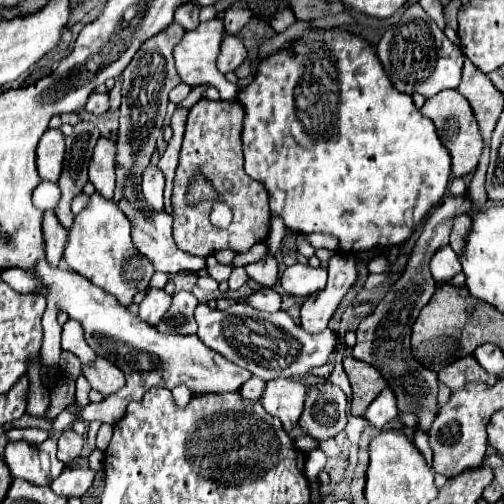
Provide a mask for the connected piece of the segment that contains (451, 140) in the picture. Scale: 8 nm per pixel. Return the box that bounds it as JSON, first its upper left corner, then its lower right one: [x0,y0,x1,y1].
[421,90,485,178]

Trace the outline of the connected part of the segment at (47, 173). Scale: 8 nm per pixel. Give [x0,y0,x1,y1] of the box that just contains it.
[37,130,65,182]

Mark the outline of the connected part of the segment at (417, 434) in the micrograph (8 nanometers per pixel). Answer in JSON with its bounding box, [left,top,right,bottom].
[414,430,432,468]

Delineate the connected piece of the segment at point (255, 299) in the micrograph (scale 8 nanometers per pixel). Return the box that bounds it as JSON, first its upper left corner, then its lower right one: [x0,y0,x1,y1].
[245,288,281,312]

